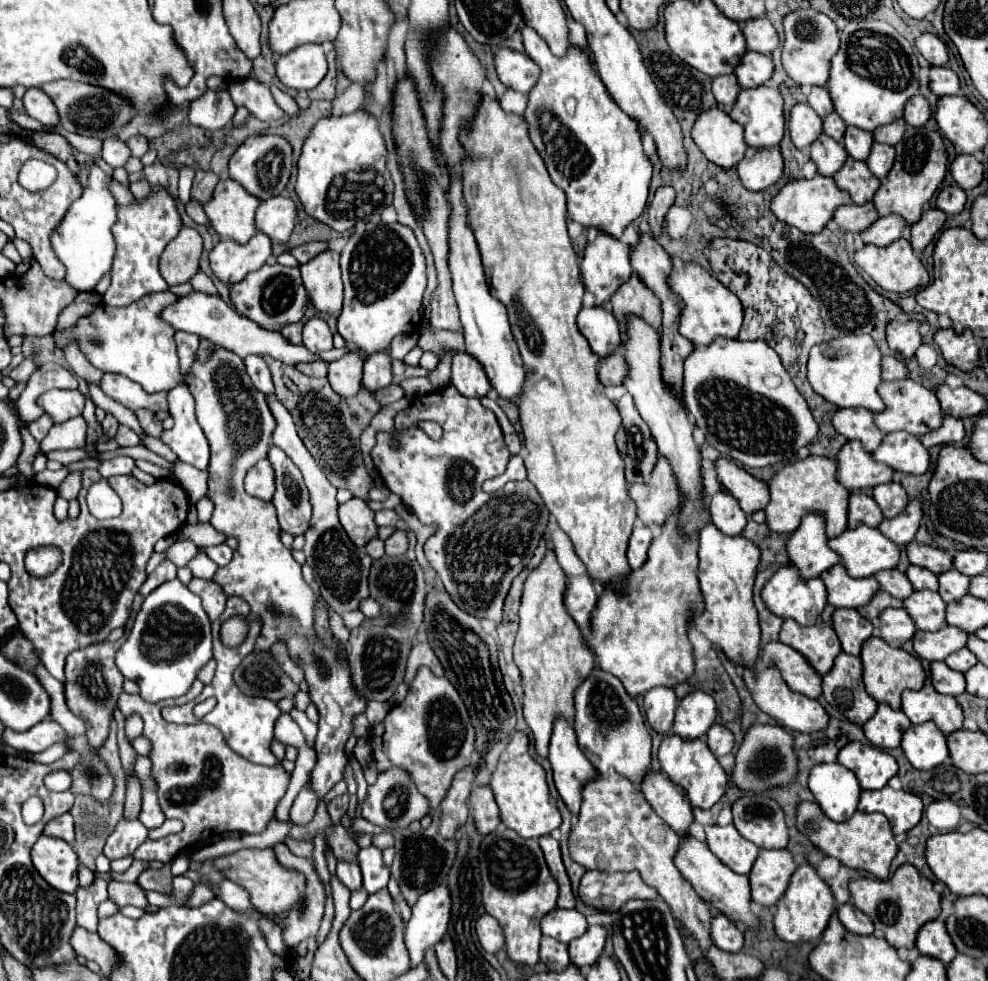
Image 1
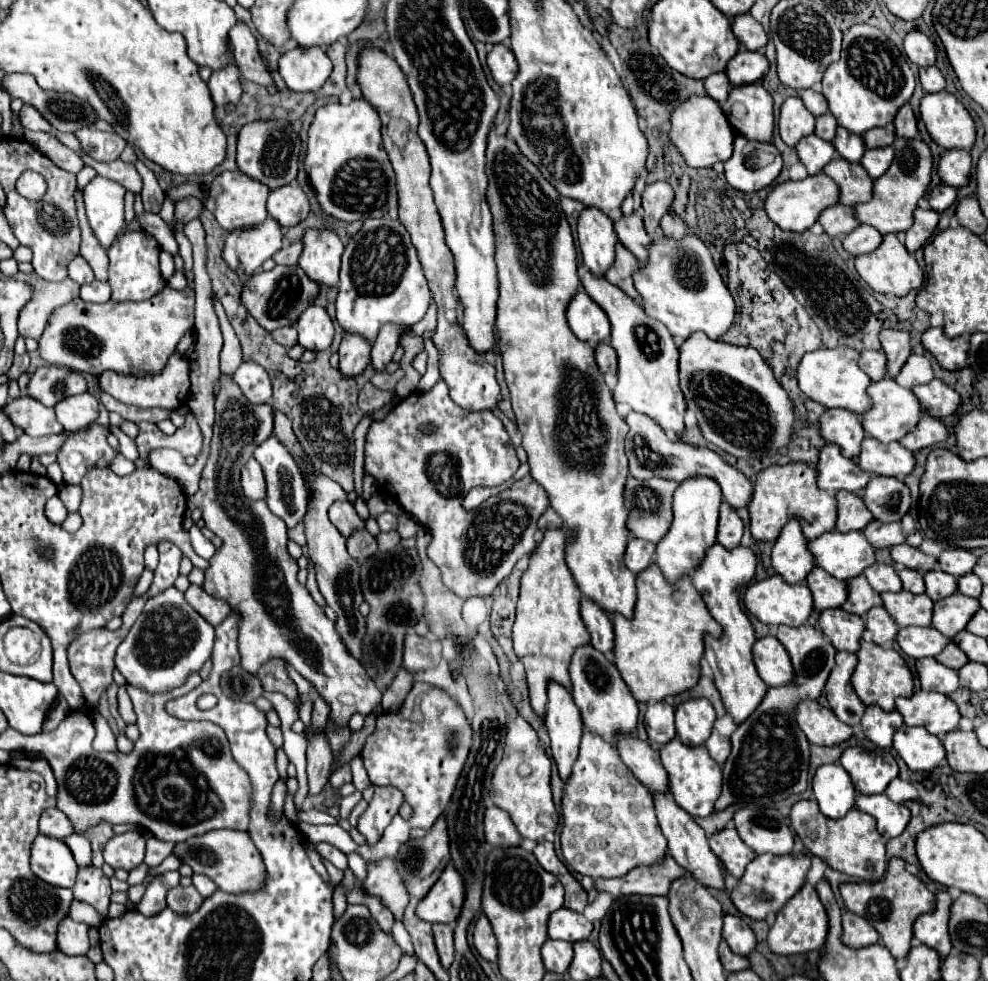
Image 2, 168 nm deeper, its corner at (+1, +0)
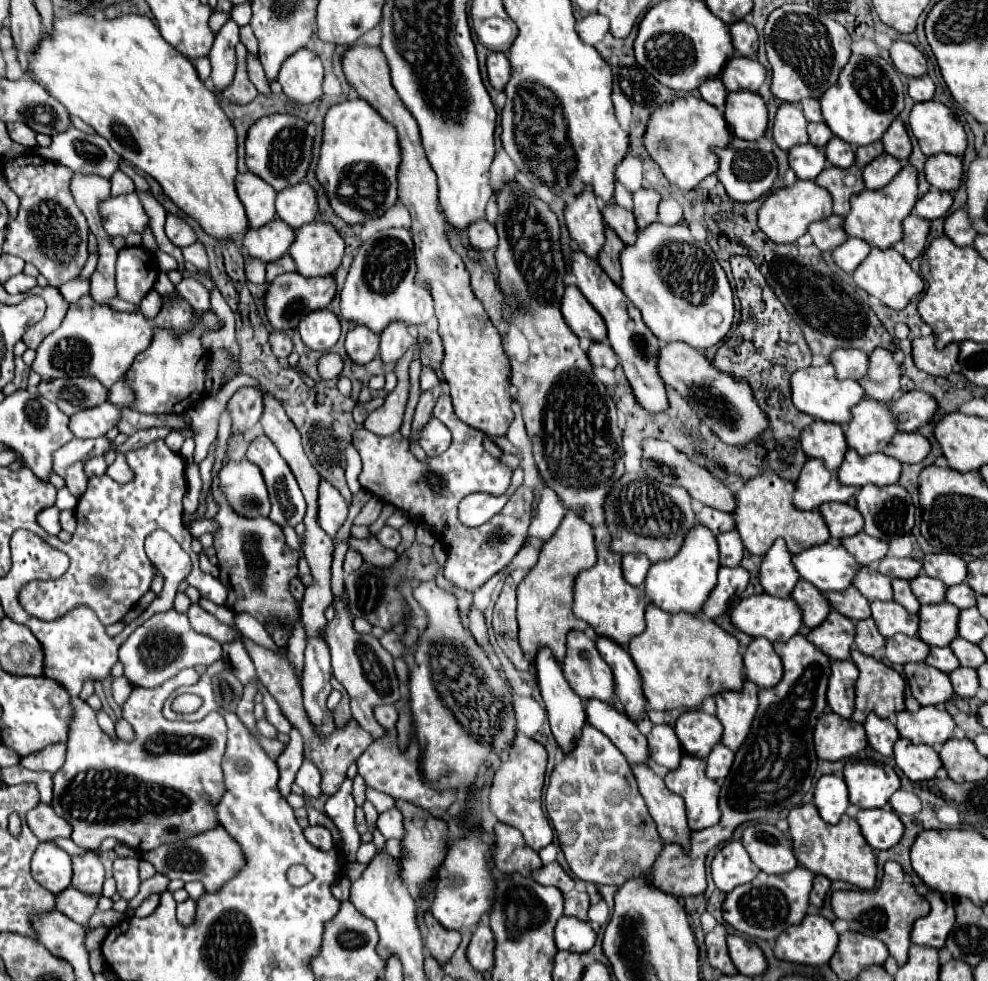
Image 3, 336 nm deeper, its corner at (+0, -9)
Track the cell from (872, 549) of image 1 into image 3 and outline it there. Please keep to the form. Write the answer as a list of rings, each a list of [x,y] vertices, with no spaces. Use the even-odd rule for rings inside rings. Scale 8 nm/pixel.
[[[826,542],[808,548],[792,558],[798,576],[814,584],[820,592],[842,592],[852,584],[852,576],[858,572],[858,564],[846,548],[838,542]]]

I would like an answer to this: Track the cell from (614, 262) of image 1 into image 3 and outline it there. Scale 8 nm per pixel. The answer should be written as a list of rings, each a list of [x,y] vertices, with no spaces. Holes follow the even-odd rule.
[[[586,186],[584,192],[574,198],[574,202],[564,206],[564,222],[572,240],[578,242],[582,252],[586,252],[590,258],[598,258],[604,244],[604,218],[598,198],[590,186]]]

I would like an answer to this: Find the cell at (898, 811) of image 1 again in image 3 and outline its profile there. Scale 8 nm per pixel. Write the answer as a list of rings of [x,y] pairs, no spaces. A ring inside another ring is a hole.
[[[860,810],[856,816],[866,842],[874,850],[888,850],[902,838],[902,822],[892,810]]]

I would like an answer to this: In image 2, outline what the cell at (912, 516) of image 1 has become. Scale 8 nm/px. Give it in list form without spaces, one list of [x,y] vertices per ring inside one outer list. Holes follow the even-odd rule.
[[[871,521],[865,529],[863,529],[865,537],[869,539],[869,543],[873,543],[875,549],[885,549],[885,547],[893,547],[899,543],[905,543],[905,533],[901,523],[881,523],[881,521]]]

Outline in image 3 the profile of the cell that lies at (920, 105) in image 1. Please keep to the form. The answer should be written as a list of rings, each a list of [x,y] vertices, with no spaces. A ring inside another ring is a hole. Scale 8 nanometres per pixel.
[[[894,120],[890,124],[890,128],[882,136],[882,144],[884,144],[886,154],[890,154],[902,162],[908,160],[908,156],[912,152],[912,144],[910,144],[910,138],[908,138],[908,132],[906,132],[902,120]]]

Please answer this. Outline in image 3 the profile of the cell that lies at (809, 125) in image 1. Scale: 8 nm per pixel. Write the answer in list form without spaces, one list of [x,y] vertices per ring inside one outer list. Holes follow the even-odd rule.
[[[780,104],[776,118],[774,118],[774,126],[772,126],[772,136],[774,142],[782,148],[782,150],[790,150],[792,146],[804,144],[806,140],[806,118],[802,114],[802,108],[798,108],[796,104]]]

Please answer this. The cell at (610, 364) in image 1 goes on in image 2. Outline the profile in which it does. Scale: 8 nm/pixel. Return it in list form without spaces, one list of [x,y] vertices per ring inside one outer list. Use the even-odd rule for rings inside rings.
[[[609,343],[597,345],[595,359],[597,359],[597,367],[603,373],[617,373],[617,355],[615,355],[613,347],[609,347]]]

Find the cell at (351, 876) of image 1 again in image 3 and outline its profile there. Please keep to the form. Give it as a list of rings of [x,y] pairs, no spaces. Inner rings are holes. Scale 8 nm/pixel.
[[[309,825],[307,828],[304,828],[304,836],[312,846],[316,846],[320,850],[330,850],[334,846],[334,840],[332,840],[330,830],[323,826]]]

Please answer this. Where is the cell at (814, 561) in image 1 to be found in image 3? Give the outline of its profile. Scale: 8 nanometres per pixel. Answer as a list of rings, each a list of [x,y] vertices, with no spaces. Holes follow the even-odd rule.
[[[778,538],[772,548],[764,554],[764,562],[760,564],[758,582],[762,590],[776,598],[786,598],[794,584],[798,582],[798,574],[794,572],[794,566],[790,566],[790,552],[786,552],[786,542]]]

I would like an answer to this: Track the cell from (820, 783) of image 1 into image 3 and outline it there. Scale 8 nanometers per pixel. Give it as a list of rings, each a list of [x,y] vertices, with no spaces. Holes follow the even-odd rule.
[[[836,774],[822,776],[814,788],[814,804],[824,822],[838,824],[840,816],[846,812],[846,808],[850,804],[844,778],[836,776]]]

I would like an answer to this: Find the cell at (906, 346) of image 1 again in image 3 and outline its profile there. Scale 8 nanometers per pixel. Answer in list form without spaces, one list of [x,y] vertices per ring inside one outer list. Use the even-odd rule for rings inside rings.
[[[876,348],[868,358],[868,372],[858,380],[864,394],[876,402],[888,404],[900,390],[900,366],[894,362],[892,352]]]

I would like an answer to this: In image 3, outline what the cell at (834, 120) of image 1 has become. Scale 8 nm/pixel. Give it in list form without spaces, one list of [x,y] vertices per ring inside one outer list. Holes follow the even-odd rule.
[[[818,122],[818,124],[808,124],[808,140],[810,140],[810,144],[814,144],[814,146],[818,146],[818,148],[824,148],[826,144],[828,144],[828,140],[832,138],[832,132],[830,132],[830,128],[826,128],[826,124],[824,122]]]

